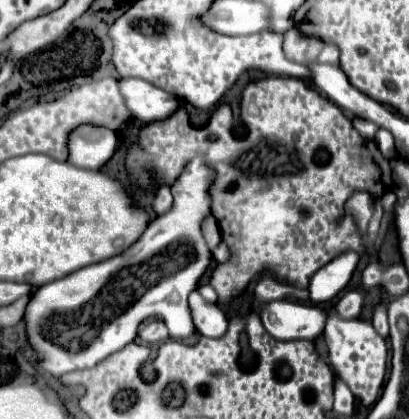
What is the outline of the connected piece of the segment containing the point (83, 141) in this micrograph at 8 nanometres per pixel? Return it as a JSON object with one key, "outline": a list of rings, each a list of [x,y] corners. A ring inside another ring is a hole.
{"outline":[[[78,125],[68,135],[68,163],[96,171],[116,151],[116,133],[102,125]]]}

